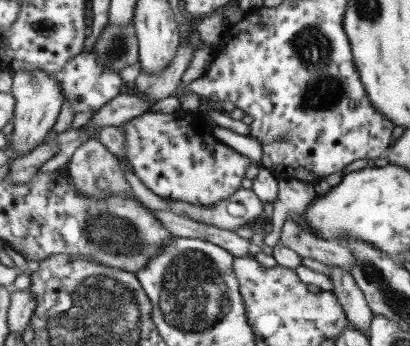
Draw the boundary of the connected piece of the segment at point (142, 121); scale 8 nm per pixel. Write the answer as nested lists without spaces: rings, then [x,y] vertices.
[[[179,109],[169,114],[147,111],[143,115],[125,122],[121,127],[127,133],[128,147],[123,161],[151,191],[161,197],[170,197],[193,205],[215,205],[234,195],[241,188],[243,179],[247,177],[248,167],[257,164],[254,159],[239,153],[236,149],[215,138],[208,121],[186,110]]]

